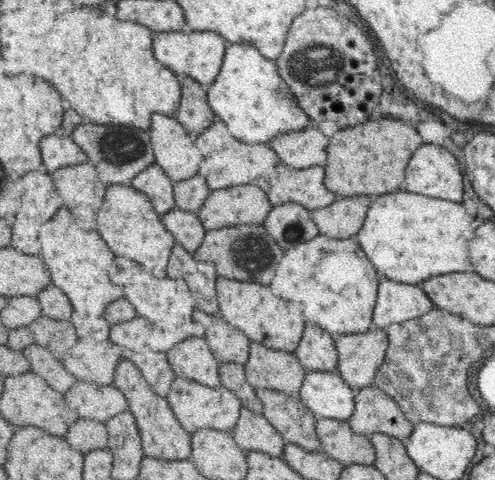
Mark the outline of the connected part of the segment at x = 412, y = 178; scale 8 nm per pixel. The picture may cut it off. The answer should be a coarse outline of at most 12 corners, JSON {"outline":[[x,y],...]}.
{"outline":[[424,144],[403,190],[462,203],[464,178],[445,147]]}

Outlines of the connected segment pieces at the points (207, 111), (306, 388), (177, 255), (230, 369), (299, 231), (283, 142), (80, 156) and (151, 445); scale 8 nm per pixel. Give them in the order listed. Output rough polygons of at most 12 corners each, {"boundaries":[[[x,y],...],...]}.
{"boundaries":[[[180,76],[174,116],[197,136],[214,124],[206,87]],[[306,371],[297,396],[320,419],[348,421],[355,390],[338,371]],[[175,243],[168,277],[184,278],[196,308],[218,313],[216,267]],[[220,363],[222,386],[242,406],[262,414],[257,390],[246,380],[243,364]],[[274,205],[262,226],[287,251],[318,236],[311,211]],[[316,126],[265,144],[288,167],[325,166],[327,138]],[[60,133],[40,140],[43,168],[88,163],[88,156]],[[130,359],[112,384],[126,395],[146,458],[191,459],[191,434]]]}

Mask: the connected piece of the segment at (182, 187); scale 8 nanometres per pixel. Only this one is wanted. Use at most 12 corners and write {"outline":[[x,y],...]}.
{"outline":[[200,174],[173,182],[175,206],[198,213],[211,192]]}

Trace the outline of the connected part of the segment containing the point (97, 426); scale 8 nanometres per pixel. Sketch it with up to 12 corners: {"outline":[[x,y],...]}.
{"outline":[[80,420],[66,435],[86,454],[108,448],[107,426]]}

